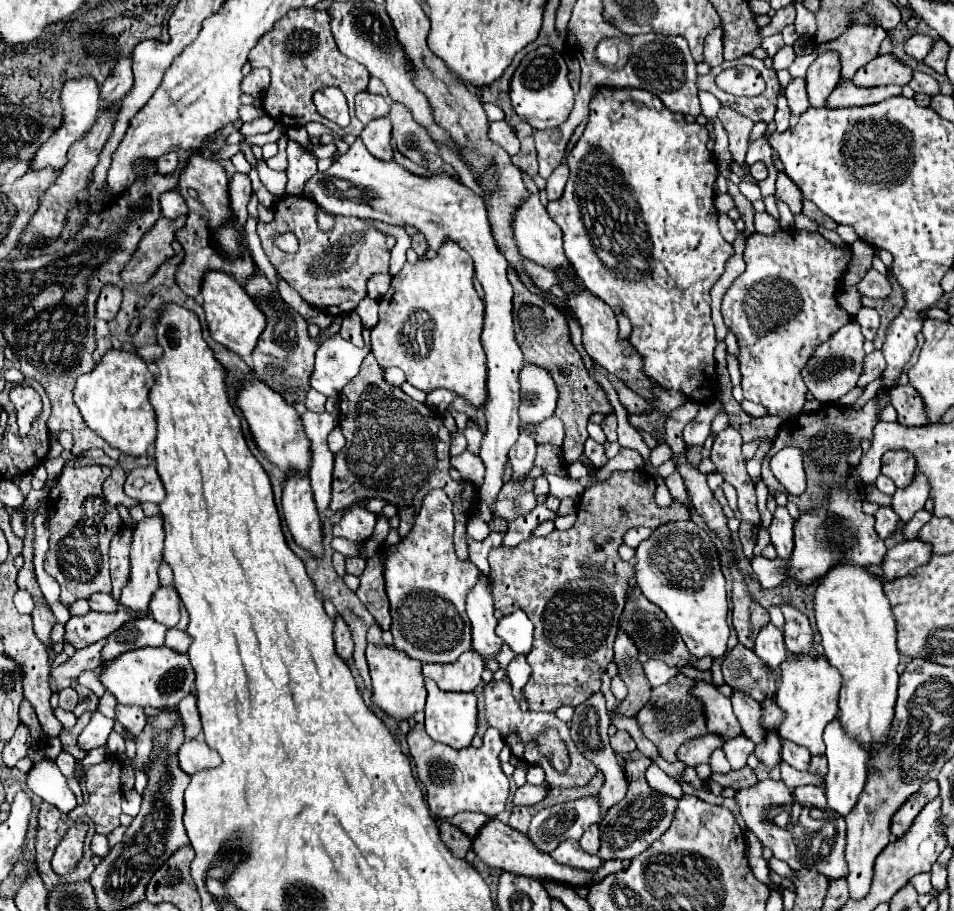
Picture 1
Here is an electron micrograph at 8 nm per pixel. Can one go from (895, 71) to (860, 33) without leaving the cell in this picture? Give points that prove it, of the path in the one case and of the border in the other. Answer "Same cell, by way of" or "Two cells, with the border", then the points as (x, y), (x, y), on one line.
Two cells, with the border (852, 81), (853, 76), (856, 76), (856, 73), (861, 68), (864, 68), (869, 62), (877, 59), (880, 55)

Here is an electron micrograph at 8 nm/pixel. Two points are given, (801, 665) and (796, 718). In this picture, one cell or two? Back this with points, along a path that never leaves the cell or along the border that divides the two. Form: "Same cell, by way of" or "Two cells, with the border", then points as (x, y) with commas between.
Same cell, by way of (798, 702), (794, 716)

